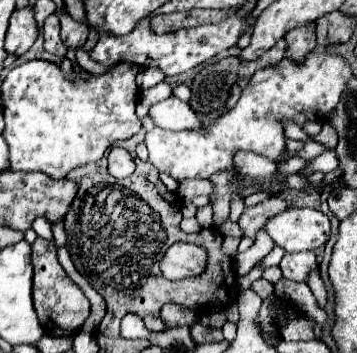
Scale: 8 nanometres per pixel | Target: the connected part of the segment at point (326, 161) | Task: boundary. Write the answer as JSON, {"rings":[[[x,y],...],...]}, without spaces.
{"rings":[[[325,151],[325,153],[321,153],[319,157],[315,157],[313,161],[311,161],[311,165],[309,167],[305,167],[303,171],[307,171],[307,169],[315,169],[315,171],[319,171],[319,169],[325,169],[325,173],[331,173],[333,169],[337,169],[339,167],[339,159],[337,159],[337,153],[335,151]]]}

